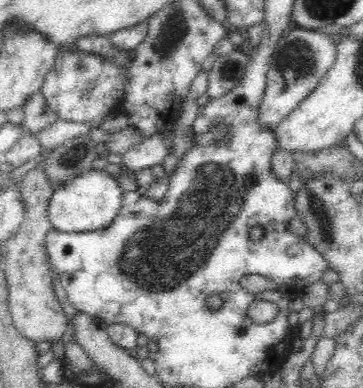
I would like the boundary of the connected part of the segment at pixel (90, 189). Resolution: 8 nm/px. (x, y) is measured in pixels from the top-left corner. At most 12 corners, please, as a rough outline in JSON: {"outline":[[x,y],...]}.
{"outline":[[106,170],[67,178],[46,214],[59,232],[106,228],[121,190]]}

